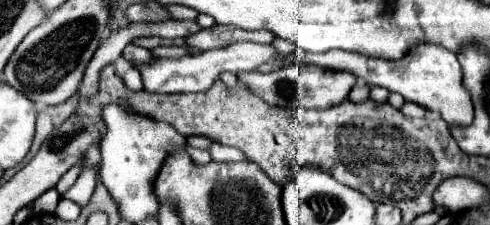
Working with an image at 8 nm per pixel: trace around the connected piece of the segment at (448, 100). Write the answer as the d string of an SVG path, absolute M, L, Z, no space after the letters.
M420 43L420 47L412 47L410 55L406 55L402 61L386 61L386 59L372 59L362 57L356 53L346 51L328 51L328 53L306 53L298 51L296 61L290 63L308 63L308 65L320 65L328 69L340 69L348 71L356 77L362 77L368 85L380 85L394 93L400 93L406 101L420 103L426 109L440 111L448 125L468 125L472 121L474 109L468 91L462 85L462 69L446 47L434 45L434 43Z

